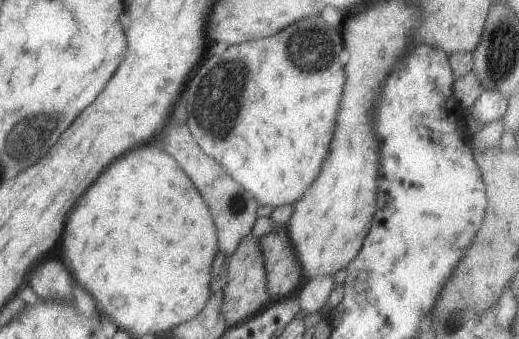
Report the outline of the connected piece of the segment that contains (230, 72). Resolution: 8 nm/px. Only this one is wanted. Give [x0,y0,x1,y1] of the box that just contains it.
[186,16,344,208]

